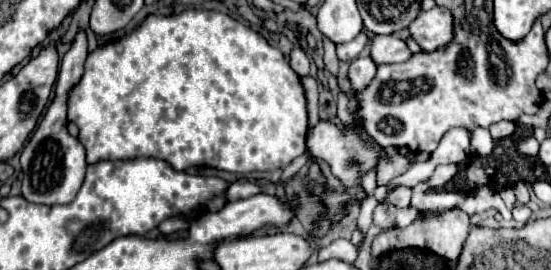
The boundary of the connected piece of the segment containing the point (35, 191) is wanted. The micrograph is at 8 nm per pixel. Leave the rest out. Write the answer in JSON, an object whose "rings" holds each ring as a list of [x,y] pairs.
{"rings":[[[80,31],[70,47],[70,51],[64,55],[58,81],[56,81],[56,95],[54,101],[50,103],[42,123],[38,129],[32,133],[30,141],[20,153],[20,163],[24,169],[24,199],[30,203],[40,203],[40,205],[58,205],[58,203],[70,203],[74,195],[78,193],[84,173],[86,173],[86,151],[78,139],[74,139],[68,133],[68,97],[72,87],[82,79],[84,73],[84,63],[86,63],[88,51],[86,51],[86,35]]]}

